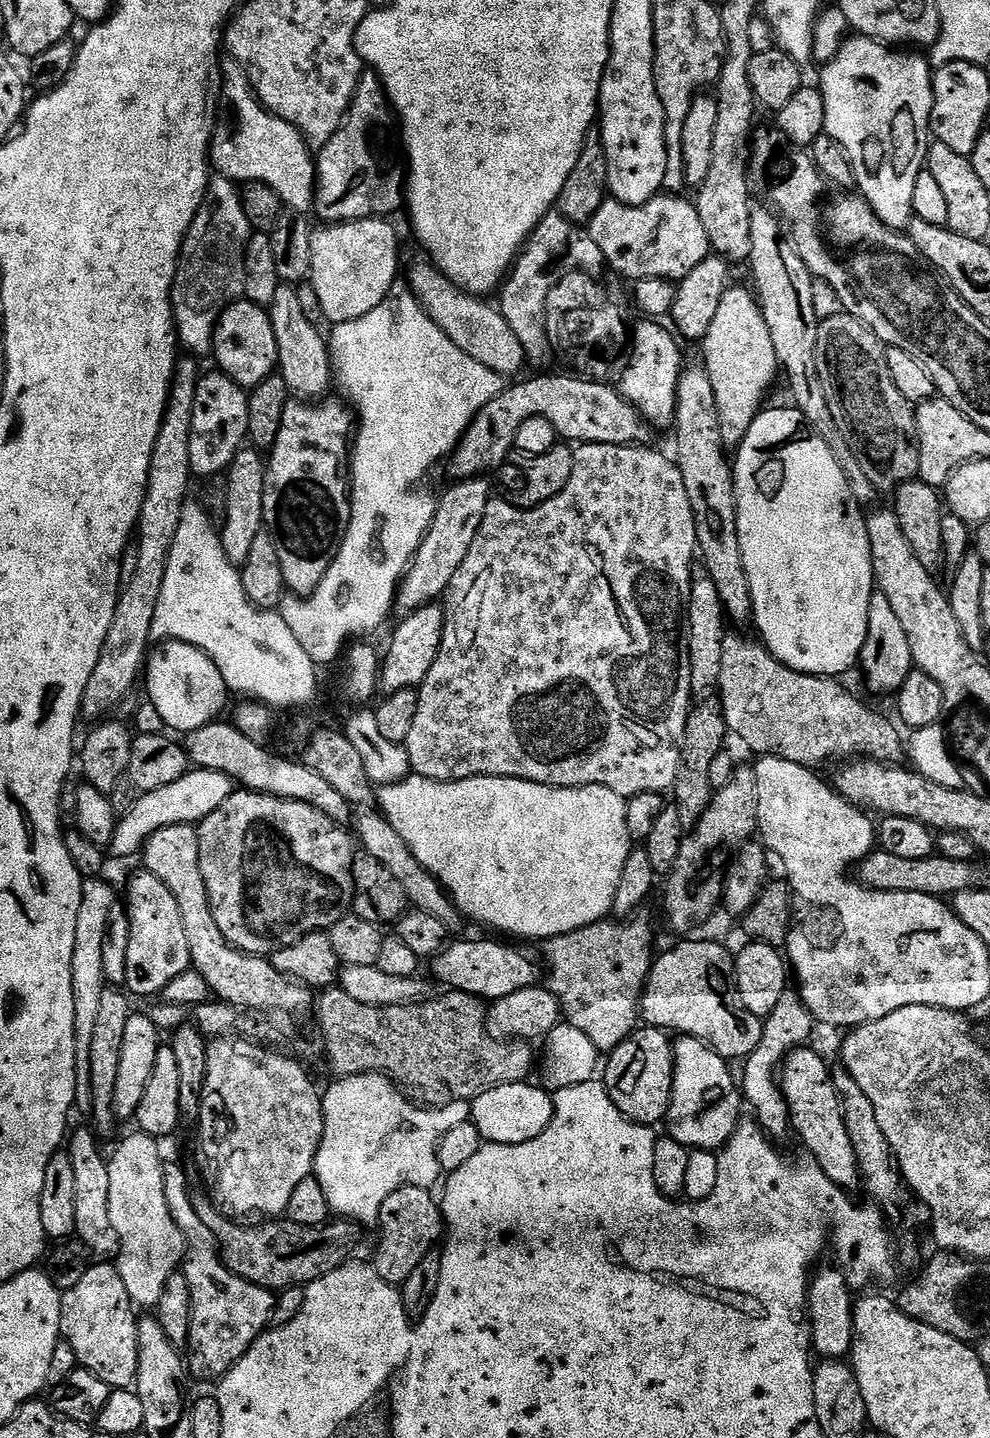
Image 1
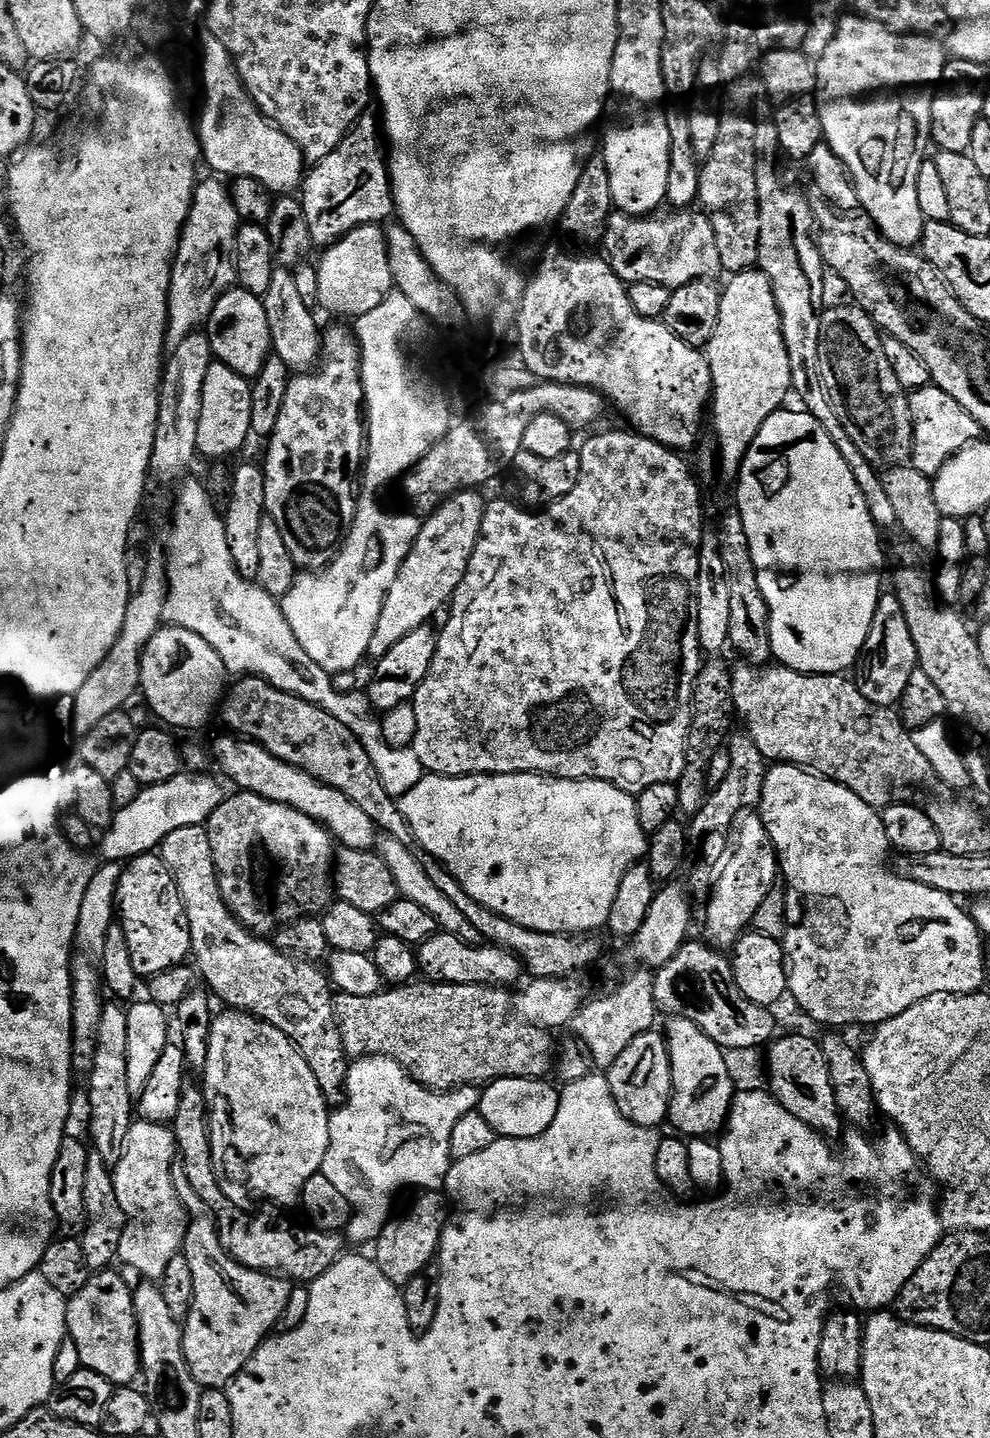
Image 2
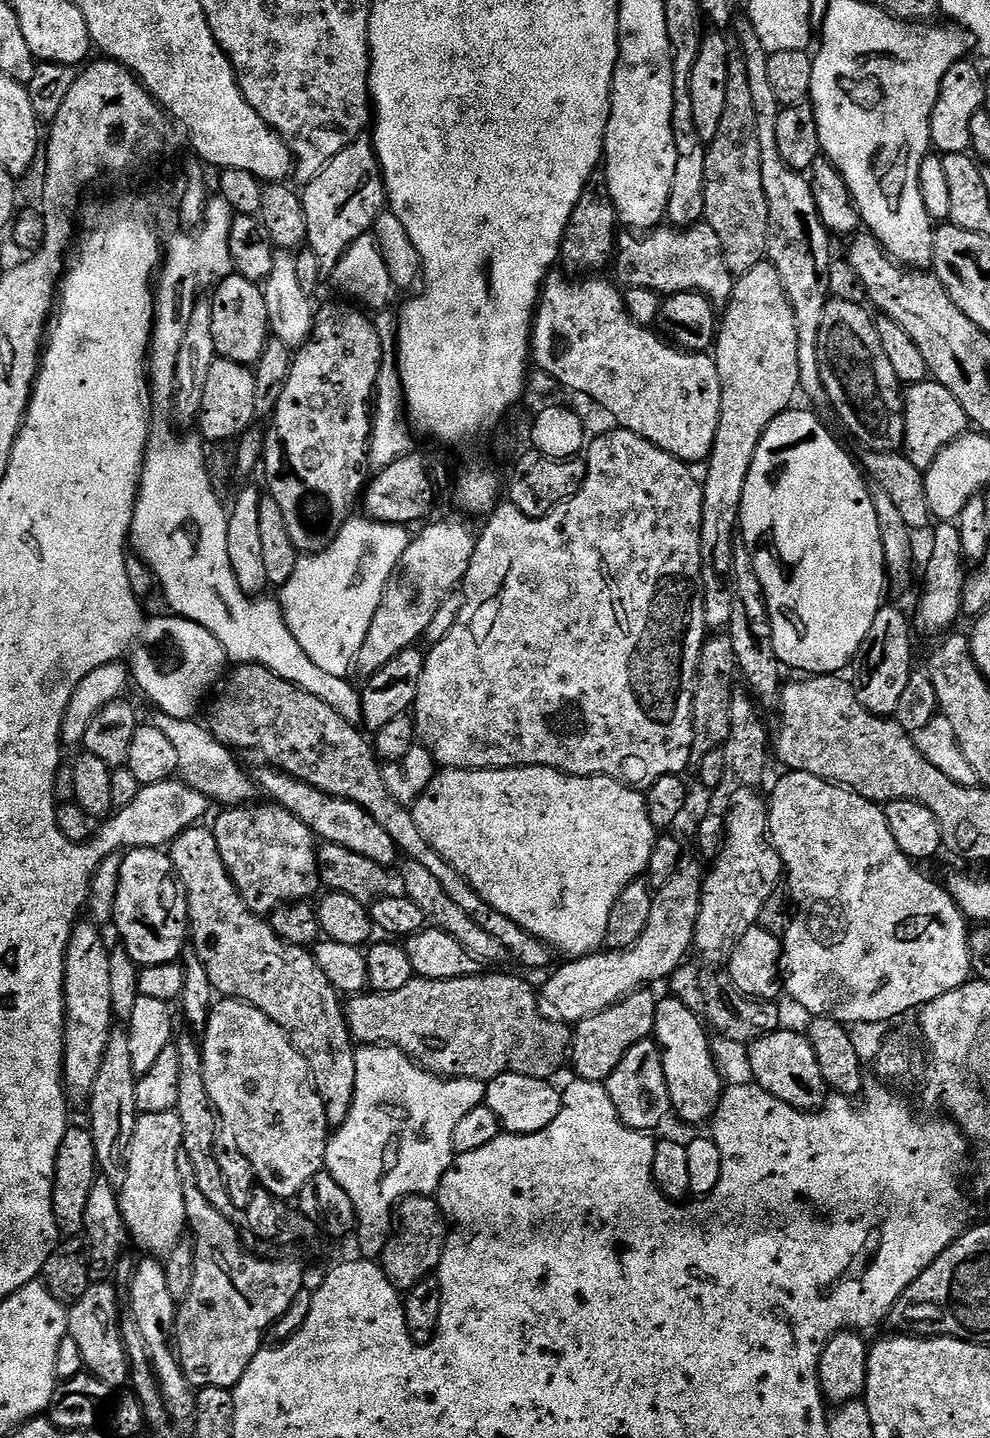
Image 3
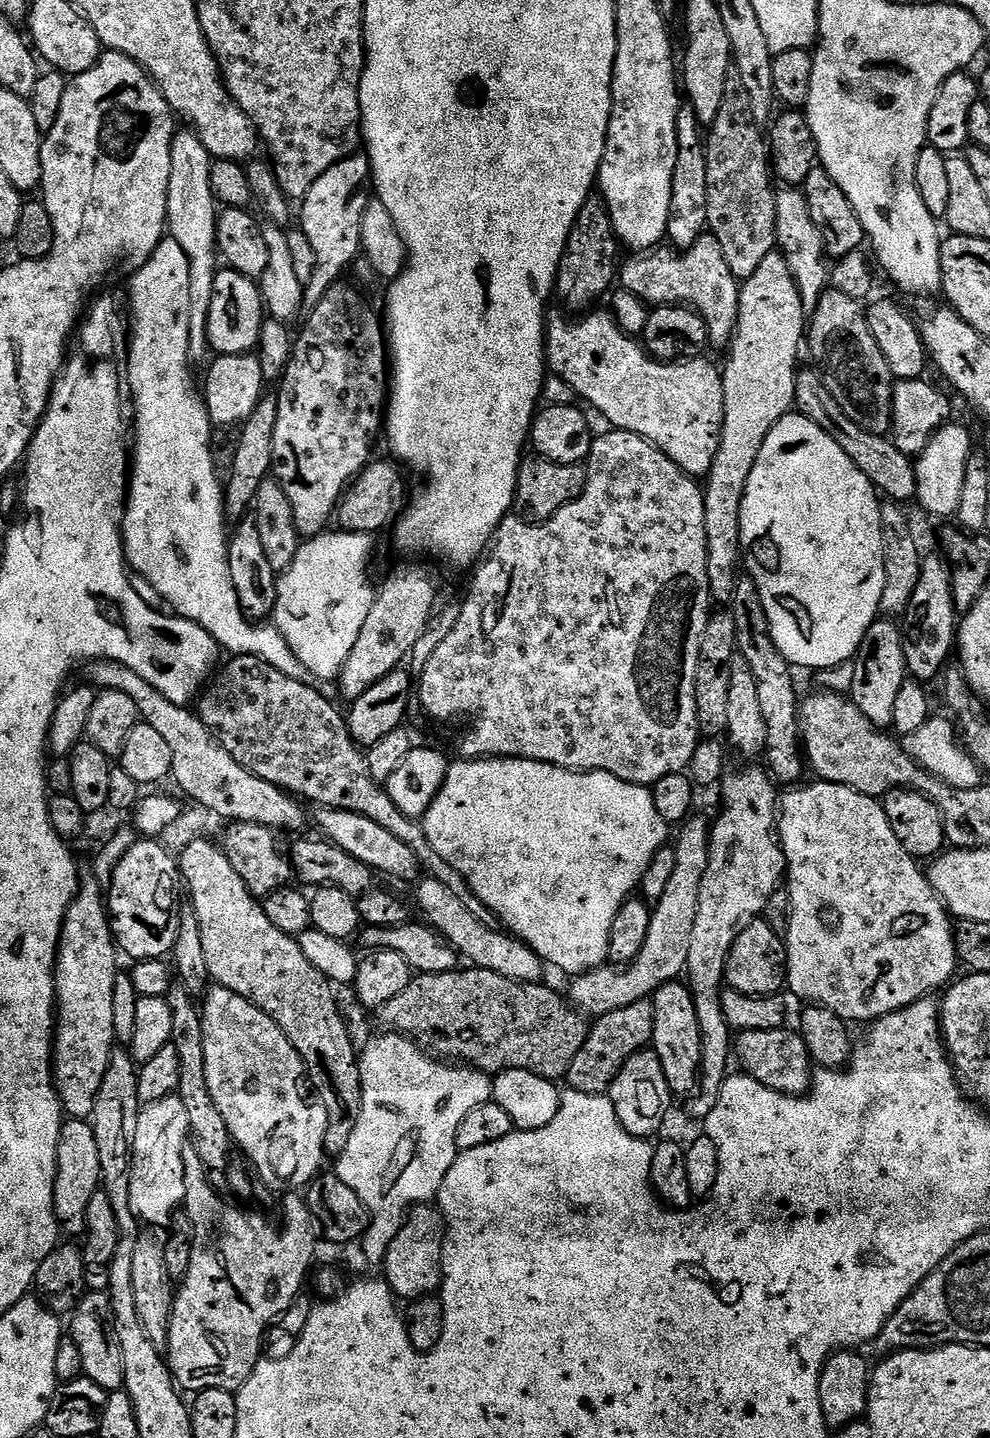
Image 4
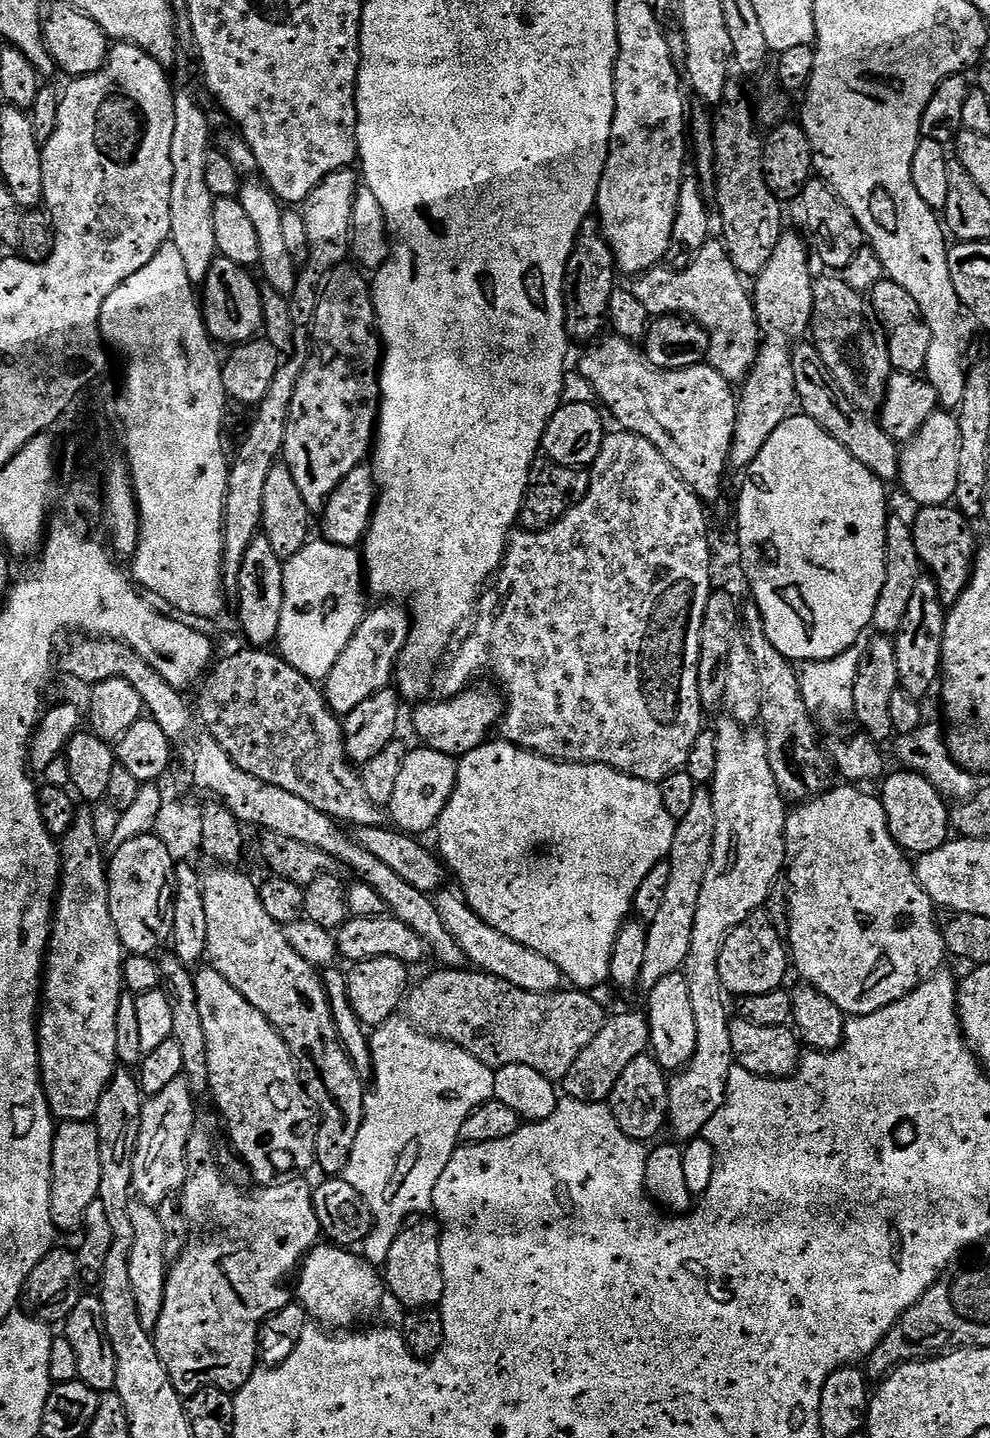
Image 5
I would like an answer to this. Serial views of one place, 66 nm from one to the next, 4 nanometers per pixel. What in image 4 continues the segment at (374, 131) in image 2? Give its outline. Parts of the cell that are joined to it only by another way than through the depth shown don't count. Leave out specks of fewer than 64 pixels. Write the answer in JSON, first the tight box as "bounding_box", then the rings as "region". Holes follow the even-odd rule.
{"bounding_box":[298,154,374,310],"region":[[[364,154],[347,156],[342,162],[330,166],[310,190],[298,208],[298,228],[310,238],[318,266],[314,266],[314,278],[304,286],[304,308],[310,310],[326,294],[326,290],[341,279],[340,276],[361,255],[360,235],[363,215],[374,199],[372,161]]]}

